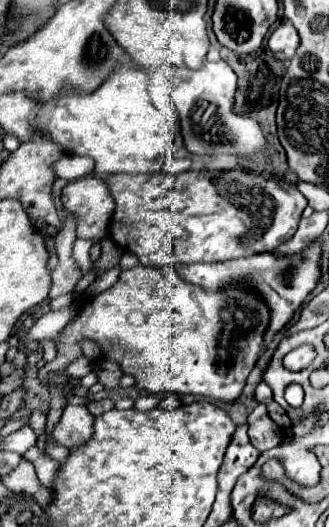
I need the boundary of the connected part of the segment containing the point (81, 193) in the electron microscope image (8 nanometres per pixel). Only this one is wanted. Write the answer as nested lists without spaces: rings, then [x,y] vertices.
[[[87,175],[67,183],[61,193],[61,203],[65,213],[77,219],[77,237],[93,241],[105,237],[115,205],[101,177]]]

